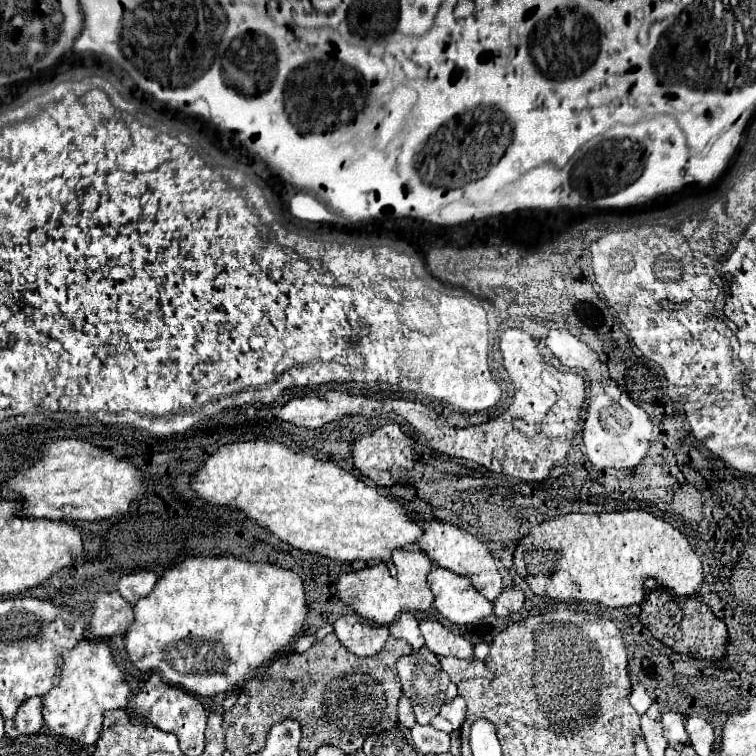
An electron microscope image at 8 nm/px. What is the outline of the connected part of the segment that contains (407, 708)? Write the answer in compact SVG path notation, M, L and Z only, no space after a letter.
M400 695L400 701L398 701L398 721L404 725L404 727L414 727L416 719L414 719L414 711L412 711L412 705L410 705L410 699L406 695Z

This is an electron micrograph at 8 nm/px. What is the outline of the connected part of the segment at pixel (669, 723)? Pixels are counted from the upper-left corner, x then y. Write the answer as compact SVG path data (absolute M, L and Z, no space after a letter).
M668 711L660 717L660 723L664 727L664 735L668 739L668 743L672 747L678 747L678 745L686 745L688 743L688 733L684 729L686 725L686 717L682 713L674 713L674 711Z

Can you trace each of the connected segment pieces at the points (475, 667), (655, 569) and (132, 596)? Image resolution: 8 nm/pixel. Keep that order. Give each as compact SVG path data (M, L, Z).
M438 657L442 669L450 675L452 683L460 683L462 679L472 679L472 677L492 677L492 673L486 669L486 665L478 659L472 661L462 661L456 657Z
M640 509L618 513L570 513L544 521L532 527L530 533L520 539L514 551L514 569L536 595L548 595L552 599L594 601L608 607L640 603L644 599L642 583L646 579L664 579L664 587L678 595L692 595L702 585L702 563L690 549L686 537L670 523Z
M152 571L128 573L128 575L122 575L122 577L120 577L120 581L118 581L118 591L120 591L120 595L122 595L126 601L134 603L134 601L138 601L140 597L148 595L148 593L154 589L156 581L158 581L158 579L156 579L156 575L154 575Z

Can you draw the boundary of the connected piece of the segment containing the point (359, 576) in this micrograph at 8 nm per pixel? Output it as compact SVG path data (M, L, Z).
M416 547L396 549L392 559L396 565L394 577L390 575L388 565L380 561L378 565L366 565L358 571L340 573L338 583L336 583L338 599L344 601L346 605L354 607L354 611L364 621L374 623L374 625L394 623L396 617L400 615L400 611L426 611L432 607L432 601L434 601L432 591L428 589L428 583L426 583L426 575L428 575L428 569L432 567L432 559Z

